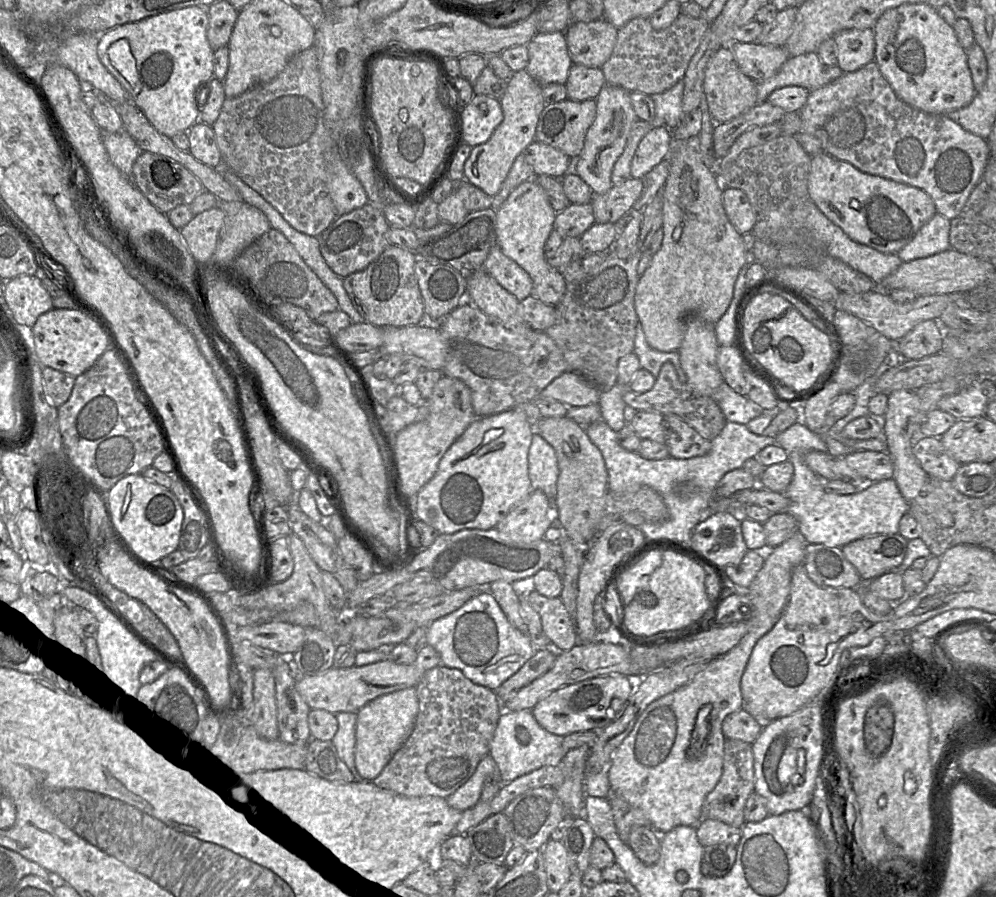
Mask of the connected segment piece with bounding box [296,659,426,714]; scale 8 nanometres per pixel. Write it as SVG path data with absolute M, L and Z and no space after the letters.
M389 659L360 667L356 665L342 669L331 667L321 674L297 677L296 690L311 709L321 709L333 714L357 712L381 695L416 687L425 671L414 664L396 664Z

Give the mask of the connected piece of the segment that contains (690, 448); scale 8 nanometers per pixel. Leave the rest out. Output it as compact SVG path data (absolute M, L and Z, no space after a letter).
M675 414L663 415L666 426L666 445L669 455L687 459L707 454L711 441L703 438L695 429Z

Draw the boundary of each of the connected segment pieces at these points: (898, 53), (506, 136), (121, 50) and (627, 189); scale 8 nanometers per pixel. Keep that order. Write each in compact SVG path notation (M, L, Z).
M905 3L886 10L873 27L875 59L896 95L909 106L947 115L968 106L977 95L964 49L954 31L928 3Z
M526 70L513 74L500 103L504 115L503 121L486 143L472 148L464 164L464 179L491 197L499 192L516 157L536 140L538 119L546 106L542 95L542 85Z
M189 6L116 26L103 35L97 45L100 61L126 90L129 99L159 133L169 138L187 132L199 121L197 94L199 97L214 77L214 50L207 39L207 8Z
M630 178L622 185L612 186L605 194L594 195L591 204L595 223L615 224L623 216L631 212L635 202L641 196L643 180Z

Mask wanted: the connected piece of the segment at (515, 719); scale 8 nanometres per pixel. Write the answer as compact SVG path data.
M531 710L503 711L498 719L489 751L498 767L501 784L549 765L550 755L560 747L563 738L564 736L550 733L541 727Z

